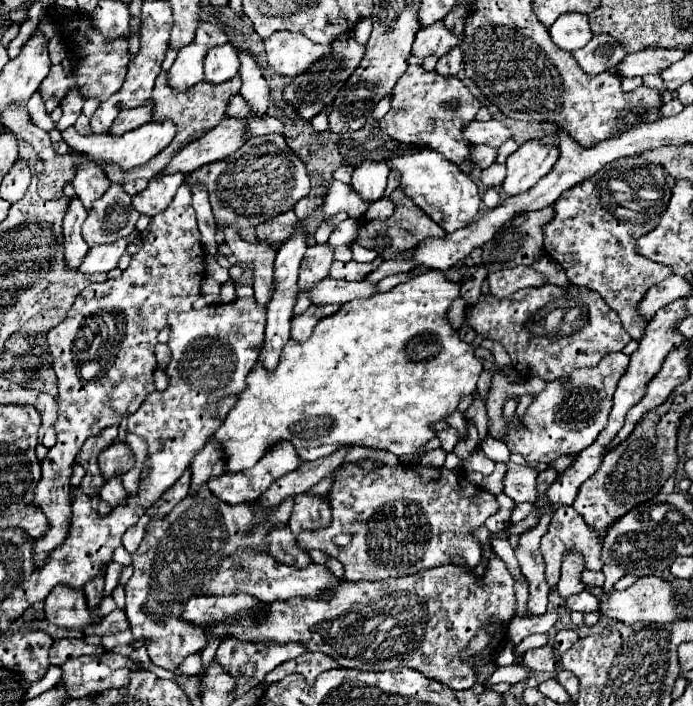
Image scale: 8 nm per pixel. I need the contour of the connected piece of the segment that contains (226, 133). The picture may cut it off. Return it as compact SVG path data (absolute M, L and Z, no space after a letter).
M226 117L218 127L210 129L206 135L196 139L194 143L186 145L162 171L160 175L170 173L184 173L190 175L192 171L200 169L202 165L226 159L234 151L242 147L244 127L248 119L232 119Z

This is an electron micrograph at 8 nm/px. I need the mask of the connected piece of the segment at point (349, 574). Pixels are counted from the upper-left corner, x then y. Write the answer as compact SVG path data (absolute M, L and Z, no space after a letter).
M356 463L340 465L340 475L330 491L332 525L320 531L306 531L298 535L298 547L320 549L322 553L336 557L346 569L346 581L382 581L390 577L414 575L420 569L438 565L450 565L464 561L468 567L478 565L482 547L470 533L484 525L484 521L498 511L498 501L492 493L466 481L462 471L448 471L444 467L422 467L422 465L398 465L378 467L372 473L362 473Z

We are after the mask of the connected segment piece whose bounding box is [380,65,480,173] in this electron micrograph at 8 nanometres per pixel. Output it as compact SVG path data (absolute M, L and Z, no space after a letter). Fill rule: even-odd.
M410 65L394 87L392 109L380 119L380 129L400 143L442 151L442 155L456 163L462 173L470 173L474 163L470 159L470 143L462 139L462 127L474 119L478 109L480 101L458 77L440 77L436 71L424 71L420 65ZM450 99L460 99L462 103L454 111L442 107L442 101Z

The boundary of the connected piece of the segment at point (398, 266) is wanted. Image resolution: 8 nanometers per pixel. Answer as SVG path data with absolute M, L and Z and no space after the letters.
M408 259L408 261L384 261L384 263L378 267L378 271L374 271L374 273L370 273L370 275L366 277L366 281L378 283L378 281L384 279L384 277L398 275L398 273L408 273L408 271L412 271L412 269L416 269L416 267L418 267L418 263L412 263L410 259Z

